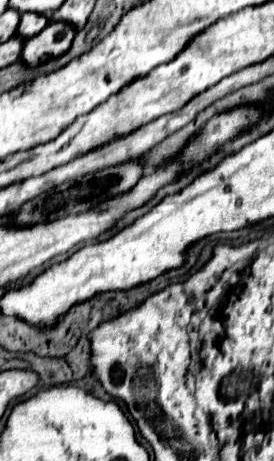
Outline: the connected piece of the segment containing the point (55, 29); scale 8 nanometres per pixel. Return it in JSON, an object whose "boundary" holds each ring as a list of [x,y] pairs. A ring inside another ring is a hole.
{"boundary":[[[50,21],[40,35],[34,35],[24,41],[22,47],[22,63],[28,67],[36,67],[40,63],[50,61],[52,57],[60,57],[68,51],[76,31],[72,25],[62,21]]]}

